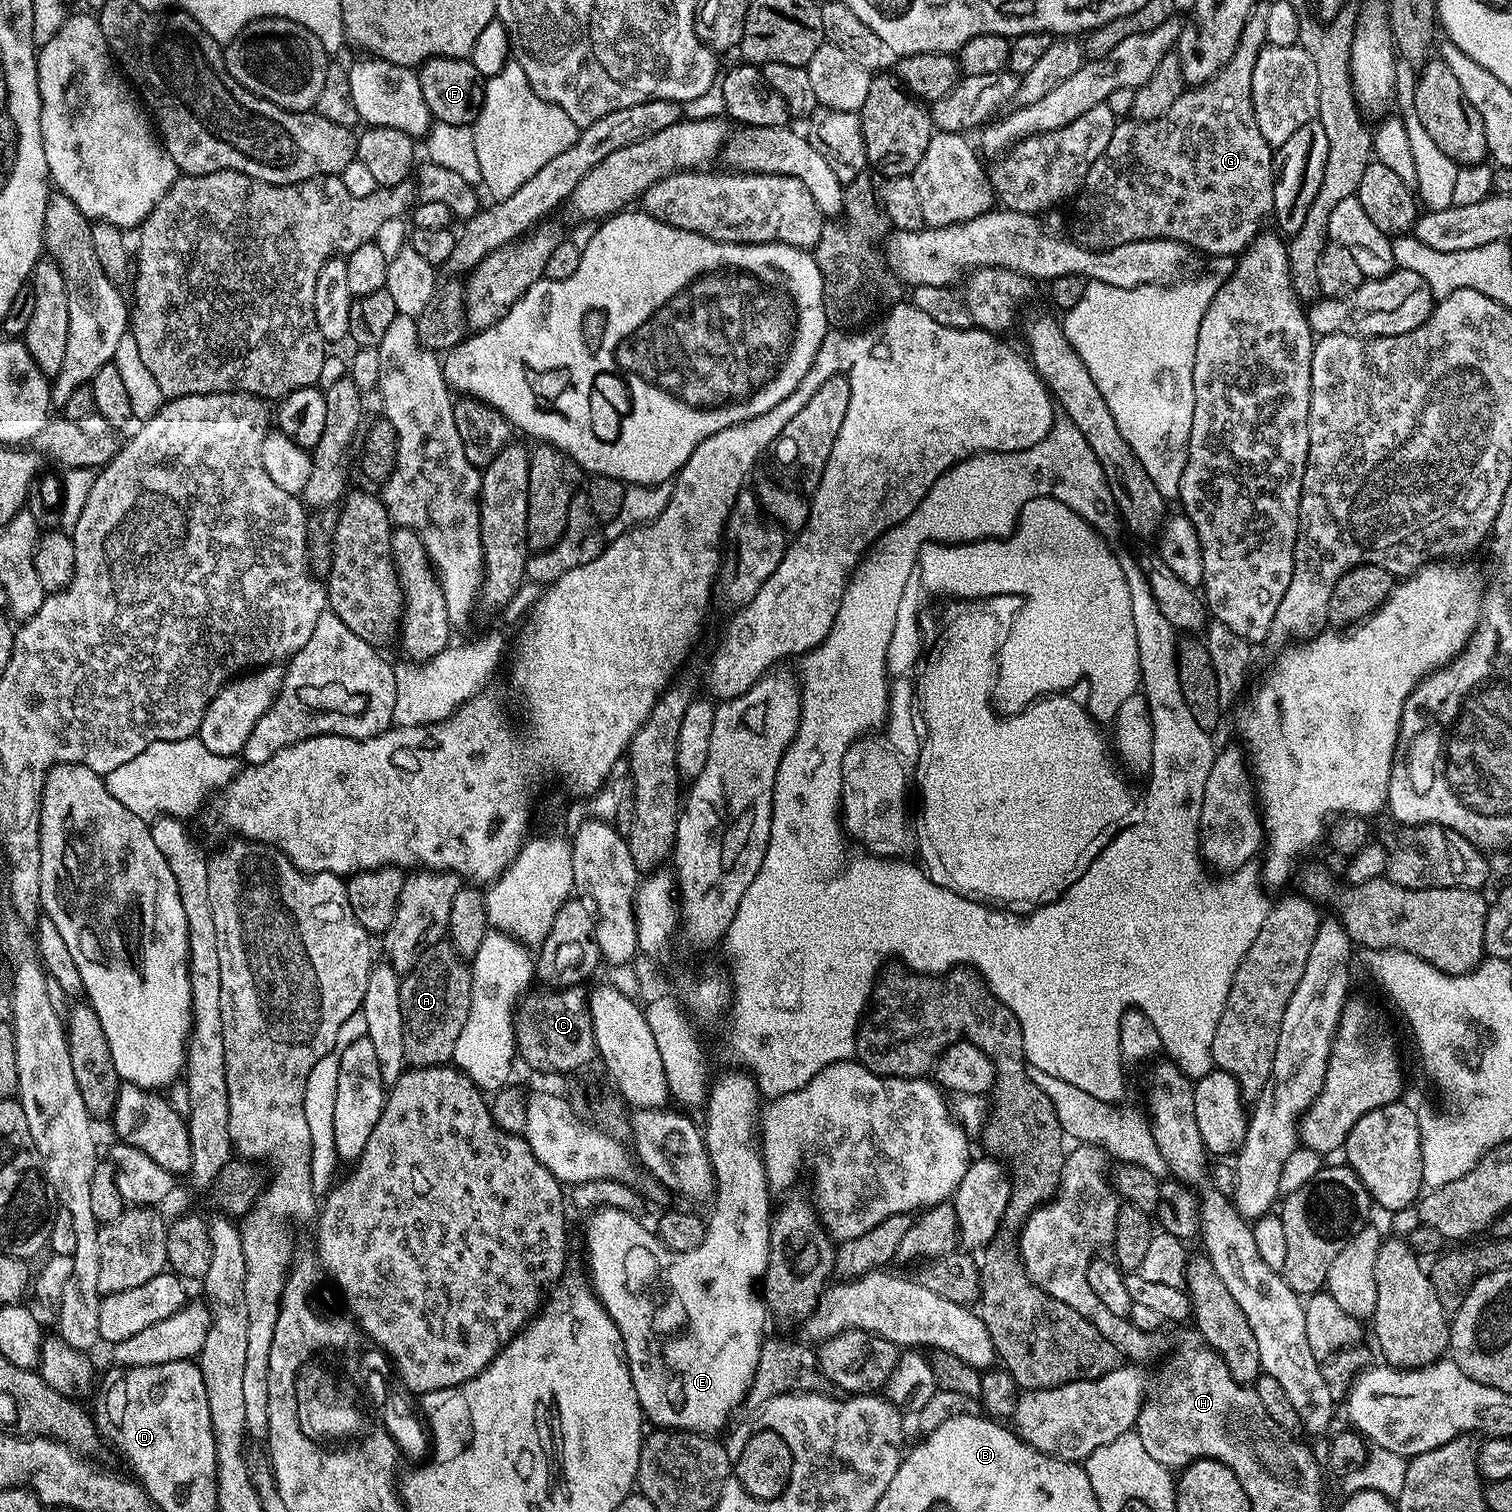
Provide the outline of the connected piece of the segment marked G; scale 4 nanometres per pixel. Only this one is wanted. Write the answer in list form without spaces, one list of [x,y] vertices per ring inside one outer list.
[[[1257,10],[1246,22],[1230,62],[1226,62],[1226,66],[1222,66],[1222,70],[1218,70],[1218,74],[1214,78],[1210,78],[1206,83],[1199,86],[1189,87],[1178,98],[1178,102],[1174,102],[1174,106],[1170,106],[1170,110],[1166,110],[1166,114],[1162,114],[1162,118],[1157,120],[1133,120],[1128,118],[1117,123],[1114,134],[1110,138],[1110,146],[1106,146],[1106,150],[1102,150],[1098,162],[1094,162],[1094,166],[1090,166],[1090,170],[1084,179],[1084,187],[1075,201],[1075,204],[1077,203],[1076,221],[1072,224],[1071,235],[1082,247],[1103,252],[1105,248],[1126,246],[1126,242],[1176,240],[1192,250],[1197,248],[1198,251],[1209,252],[1212,256],[1232,256],[1231,258],[1236,258],[1239,257],[1241,252],[1248,249],[1248,245],[1257,236],[1261,235],[1262,227],[1260,228],[1260,223],[1267,216],[1269,219],[1273,215],[1272,207],[1274,206],[1276,178],[1274,175],[1273,145],[1268,144],[1266,138],[1262,138],[1262,130],[1258,130],[1258,118],[1254,118],[1252,87],[1254,86],[1254,62],[1258,62],[1260,49],[1267,43],[1266,18],[1263,11]]]

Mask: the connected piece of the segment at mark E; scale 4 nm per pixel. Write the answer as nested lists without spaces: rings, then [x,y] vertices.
[[[747,1071],[732,1072],[729,1076],[720,1076],[711,1081],[706,1111],[703,1113],[705,1124],[702,1124],[702,1135],[704,1145],[708,1151],[708,1157],[712,1160],[714,1173],[714,1203],[711,1205],[712,1217],[706,1220],[702,1246],[698,1250],[686,1250],[675,1252],[660,1242],[655,1231],[648,1228],[631,1212],[622,1209],[608,1207],[597,1207],[587,1218],[588,1220],[588,1269],[593,1292],[596,1293],[602,1306],[610,1314],[610,1318],[618,1326],[624,1343],[624,1353],[630,1366],[630,1378],[634,1382],[634,1390],[638,1394],[640,1409],[644,1411],[653,1425],[661,1428],[670,1428],[677,1432],[702,1432],[705,1434],[720,1434],[724,1427],[729,1427],[728,1419],[732,1416],[735,1408],[743,1405],[744,1399],[748,1397],[748,1391],[754,1380],[754,1374],[758,1370],[758,1358],[766,1339],[764,1333],[764,1316],[766,1317],[766,1305],[758,1295],[758,1282],[763,1281],[764,1271],[768,1265],[770,1254],[770,1230],[772,1229],[772,1214],[774,1211],[774,1193],[768,1186],[766,1170],[764,1169],[764,1158],[760,1155],[760,1141],[758,1139],[758,1125],[762,1111],[762,1097]]]

